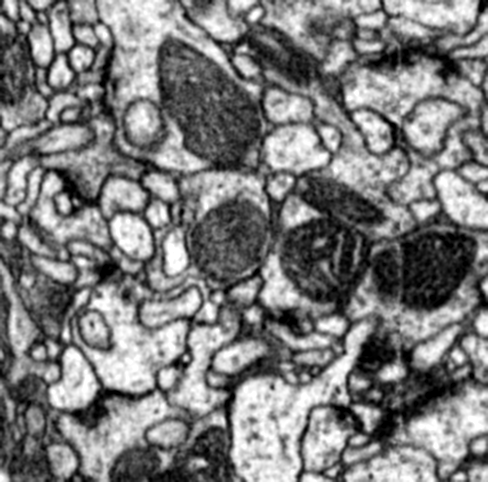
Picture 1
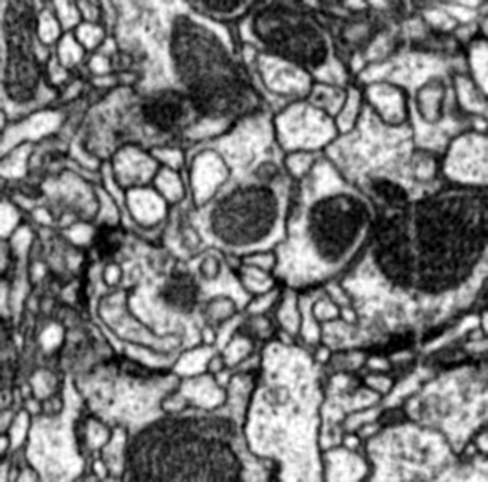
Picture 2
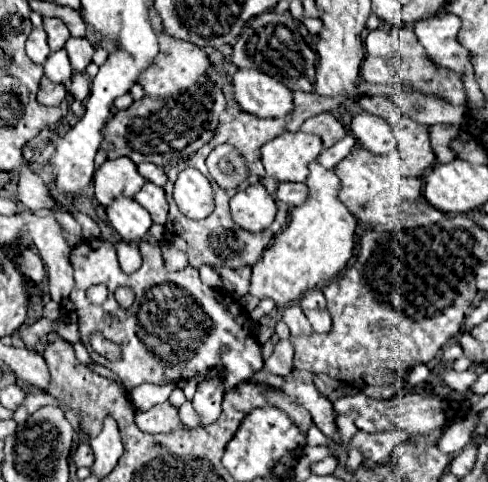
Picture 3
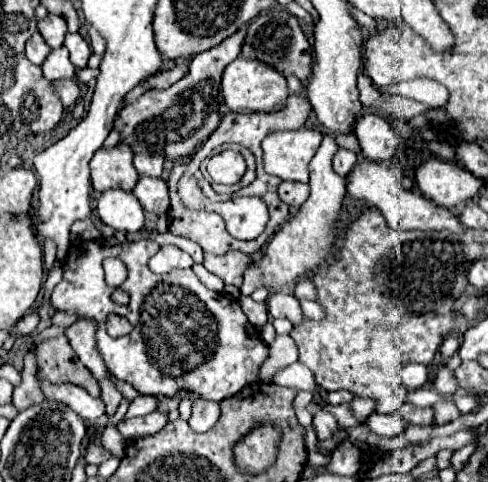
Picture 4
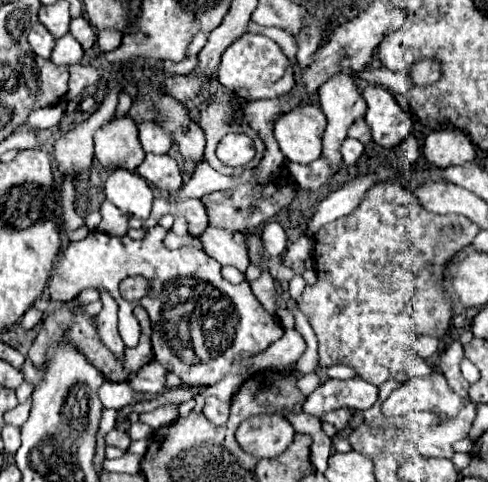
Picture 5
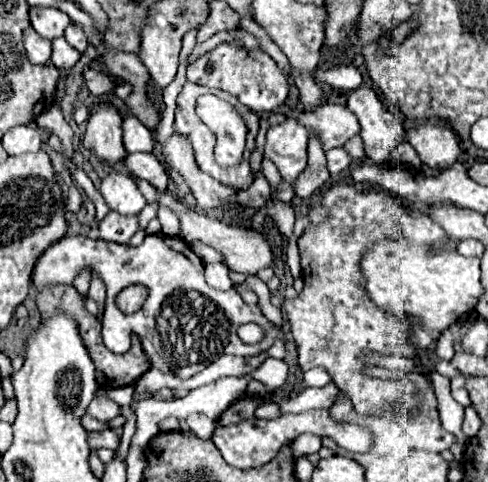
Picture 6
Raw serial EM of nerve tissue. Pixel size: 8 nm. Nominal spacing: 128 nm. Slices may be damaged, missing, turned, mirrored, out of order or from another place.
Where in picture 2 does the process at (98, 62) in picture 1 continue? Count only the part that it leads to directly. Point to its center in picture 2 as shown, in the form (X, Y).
(109, 9)

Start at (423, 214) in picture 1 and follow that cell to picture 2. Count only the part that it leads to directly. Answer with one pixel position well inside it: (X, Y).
(427, 166)

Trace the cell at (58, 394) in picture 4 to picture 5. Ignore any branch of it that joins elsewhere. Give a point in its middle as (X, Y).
(114, 396)

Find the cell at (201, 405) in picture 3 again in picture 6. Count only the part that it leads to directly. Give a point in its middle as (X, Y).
(201, 426)

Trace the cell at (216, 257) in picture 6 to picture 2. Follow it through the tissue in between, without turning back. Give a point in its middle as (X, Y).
(263, 261)

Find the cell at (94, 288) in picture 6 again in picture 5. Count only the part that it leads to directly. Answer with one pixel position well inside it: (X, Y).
(106, 322)

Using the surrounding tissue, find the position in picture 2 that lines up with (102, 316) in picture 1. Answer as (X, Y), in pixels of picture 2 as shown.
(118, 295)

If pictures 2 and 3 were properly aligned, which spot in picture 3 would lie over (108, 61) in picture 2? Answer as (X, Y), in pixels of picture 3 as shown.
(98, 82)

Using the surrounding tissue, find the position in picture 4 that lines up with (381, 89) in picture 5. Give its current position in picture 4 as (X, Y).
(376, 113)

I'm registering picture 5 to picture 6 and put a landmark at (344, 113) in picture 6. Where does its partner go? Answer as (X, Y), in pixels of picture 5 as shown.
(353, 107)

